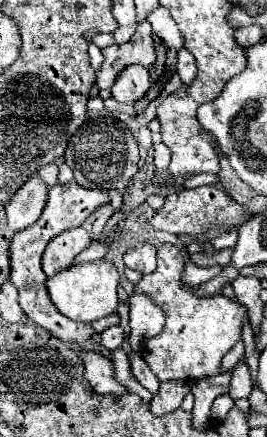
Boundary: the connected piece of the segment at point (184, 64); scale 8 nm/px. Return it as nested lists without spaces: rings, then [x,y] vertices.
[[[182,47],[178,49],[178,75],[184,81],[184,85],[190,85],[190,81],[196,77],[196,61],[194,57]]]

